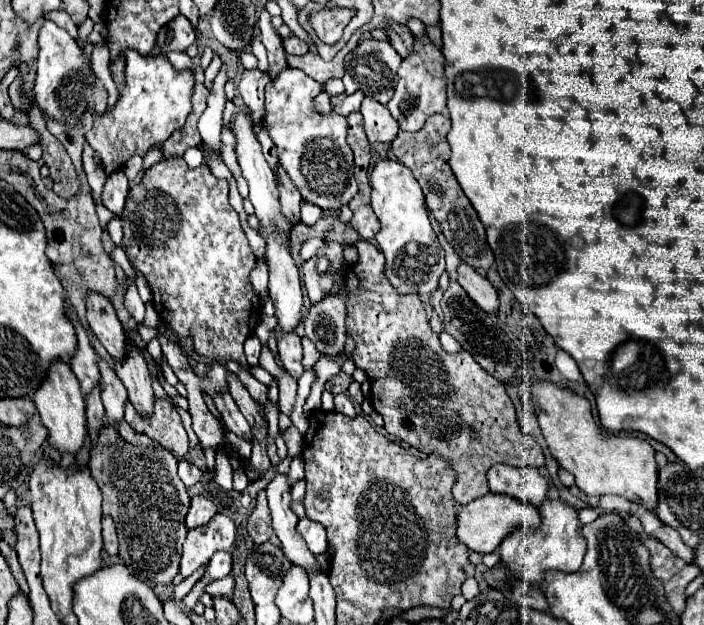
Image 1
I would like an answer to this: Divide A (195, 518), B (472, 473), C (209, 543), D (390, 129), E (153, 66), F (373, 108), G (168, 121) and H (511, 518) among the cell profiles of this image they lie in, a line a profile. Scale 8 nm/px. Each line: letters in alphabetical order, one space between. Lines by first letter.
A
B
C
D F
E G
H

